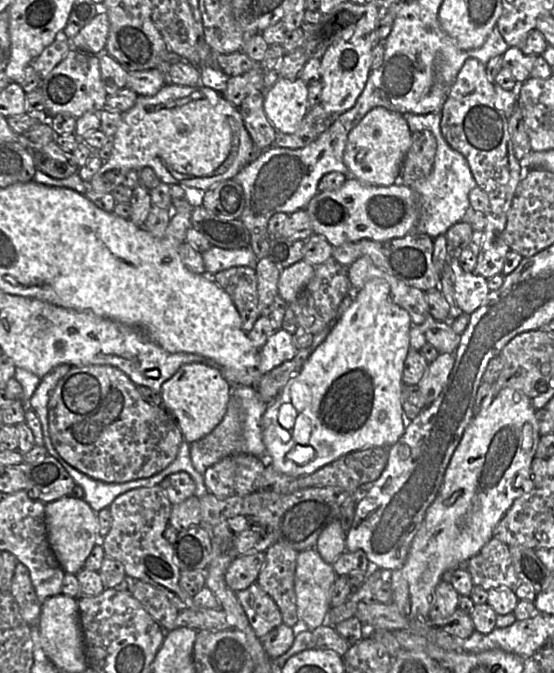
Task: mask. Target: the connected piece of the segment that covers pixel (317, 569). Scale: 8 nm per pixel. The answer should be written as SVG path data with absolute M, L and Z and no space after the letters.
M306 549L299 552L294 581L297 614L310 631L323 624L325 616L331 608L332 587L337 577L332 565L326 563L315 549Z

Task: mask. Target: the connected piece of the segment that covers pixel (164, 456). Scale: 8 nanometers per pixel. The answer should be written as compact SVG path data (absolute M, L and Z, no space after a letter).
M110 365L72 366L57 382L48 402L48 428L56 452L83 474L106 483L148 478L166 468L184 441L172 415L162 405L147 403L136 384Z

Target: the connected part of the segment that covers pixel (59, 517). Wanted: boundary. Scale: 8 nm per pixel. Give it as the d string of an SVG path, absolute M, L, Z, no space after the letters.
M63 497L45 504L45 521L49 545L66 573L78 573L94 546L102 546L97 512L83 499Z

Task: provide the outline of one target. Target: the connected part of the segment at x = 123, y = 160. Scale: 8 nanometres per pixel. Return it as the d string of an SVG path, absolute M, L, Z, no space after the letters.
M167 82L153 96L138 96L134 106L122 114L112 140L112 154L88 183L89 189L111 193L122 185L129 171L150 167L163 183L180 185L185 191L207 191L218 182L232 179L255 155L254 144L238 107L228 102L221 93L202 85L180 86Z

